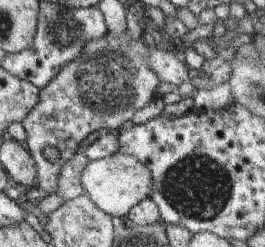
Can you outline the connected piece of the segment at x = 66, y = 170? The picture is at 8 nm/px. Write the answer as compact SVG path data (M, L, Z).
M81 152L80 154L73 155L69 162L62 166L56 192L64 201L74 199L76 196L86 193L81 177L89 161L86 154Z

